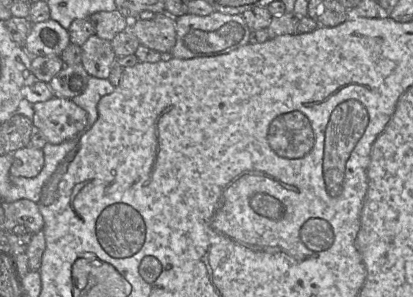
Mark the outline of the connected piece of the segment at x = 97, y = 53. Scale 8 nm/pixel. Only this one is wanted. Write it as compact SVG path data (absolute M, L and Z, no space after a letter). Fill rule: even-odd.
M92 35L81 46L82 65L92 77L106 79L116 59L111 42Z

